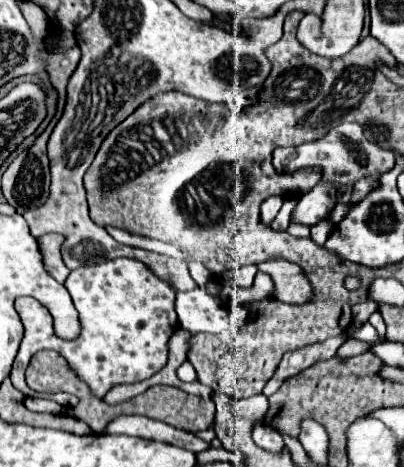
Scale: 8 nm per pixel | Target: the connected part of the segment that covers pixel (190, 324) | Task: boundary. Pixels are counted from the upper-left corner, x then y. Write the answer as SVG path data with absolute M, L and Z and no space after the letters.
M204 285L176 295L176 313L182 329L192 333L222 333L228 327L228 305L210 295Z

